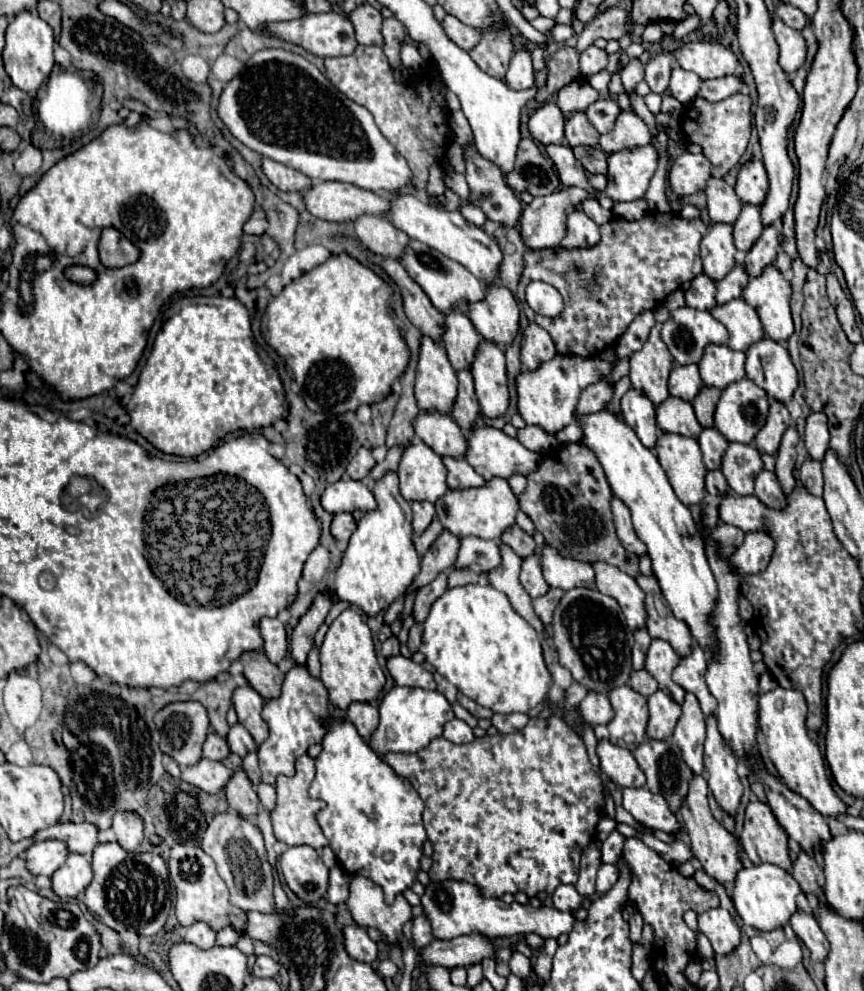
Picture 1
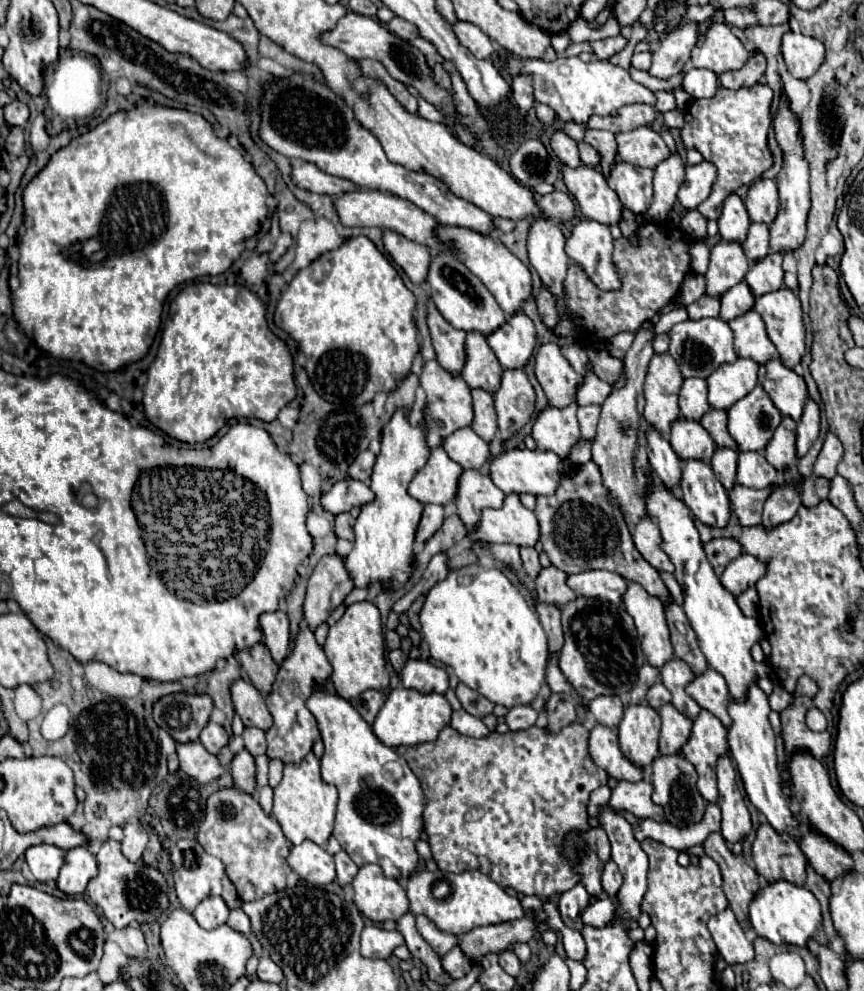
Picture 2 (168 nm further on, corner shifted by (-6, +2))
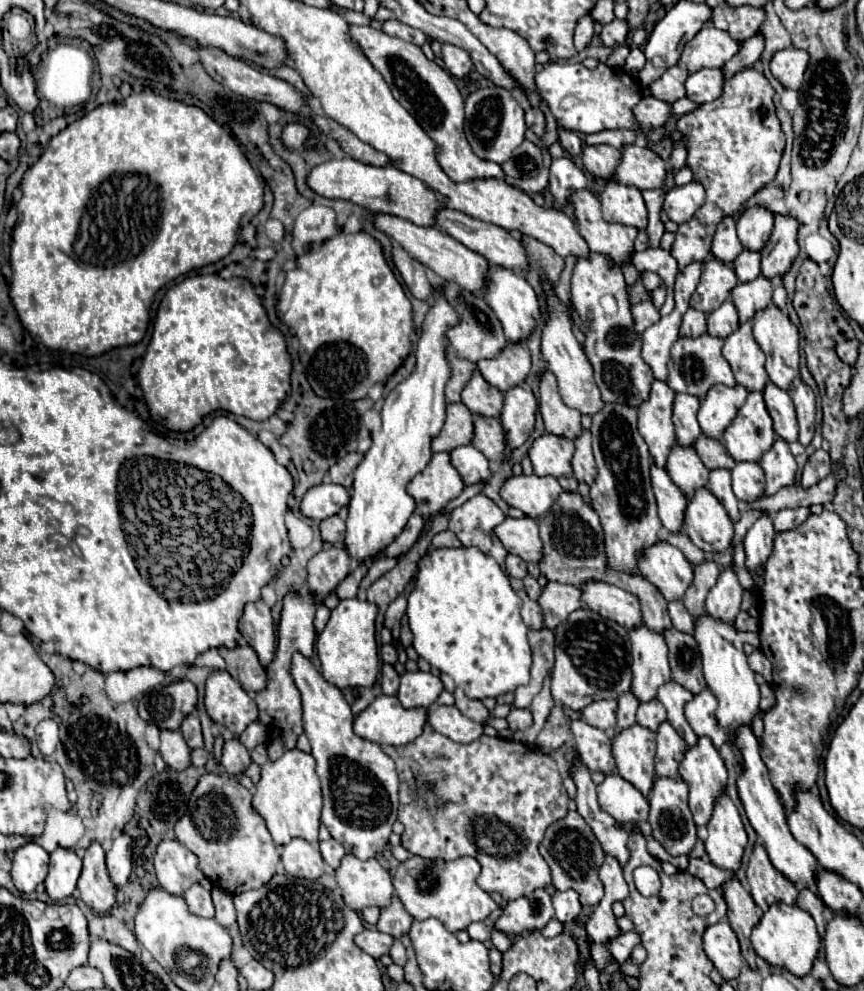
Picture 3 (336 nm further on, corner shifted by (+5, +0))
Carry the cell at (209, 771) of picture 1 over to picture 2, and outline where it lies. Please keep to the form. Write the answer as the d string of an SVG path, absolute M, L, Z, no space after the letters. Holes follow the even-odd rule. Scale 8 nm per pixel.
M200 741L194 743L178 743L178 759L180 759L180 769L190 775L192 779L200 781L200 783L212 783L218 777L224 775L224 767L220 765L218 757L208 753Z

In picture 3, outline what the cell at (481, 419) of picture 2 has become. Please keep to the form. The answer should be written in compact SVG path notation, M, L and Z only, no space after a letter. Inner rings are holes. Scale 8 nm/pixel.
M475 415L475 439L473 445L489 459L505 463L509 459L509 449L505 443L505 433L499 419L487 419Z

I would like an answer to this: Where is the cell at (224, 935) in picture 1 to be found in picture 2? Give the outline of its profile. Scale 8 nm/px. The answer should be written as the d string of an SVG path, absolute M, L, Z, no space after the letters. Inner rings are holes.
M242 909L230 911L230 917L228 917L226 925L232 927L232 929L236 929L236 931L242 933L242 935L248 935L248 933L250 933L250 919L246 917L246 913L244 913Z

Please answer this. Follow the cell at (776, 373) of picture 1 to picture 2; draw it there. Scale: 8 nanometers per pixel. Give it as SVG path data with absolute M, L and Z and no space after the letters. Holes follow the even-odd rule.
M772 357L760 365L758 381L782 415L790 415L794 421L800 419L808 391L804 379L794 369L788 369L780 357Z

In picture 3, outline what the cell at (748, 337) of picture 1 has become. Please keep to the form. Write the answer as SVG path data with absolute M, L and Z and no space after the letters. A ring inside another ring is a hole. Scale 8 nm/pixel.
M743 323L735 333L725 339L723 357L733 369L739 385L747 391L763 391L769 377L765 373L765 353L751 333L751 323Z

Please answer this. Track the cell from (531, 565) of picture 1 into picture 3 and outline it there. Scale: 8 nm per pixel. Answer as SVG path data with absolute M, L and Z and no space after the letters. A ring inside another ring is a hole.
M549 581L539 597L539 605L545 611L545 627L555 631L557 625L561 625L573 611L581 609L583 607L581 593L583 591L575 585Z

